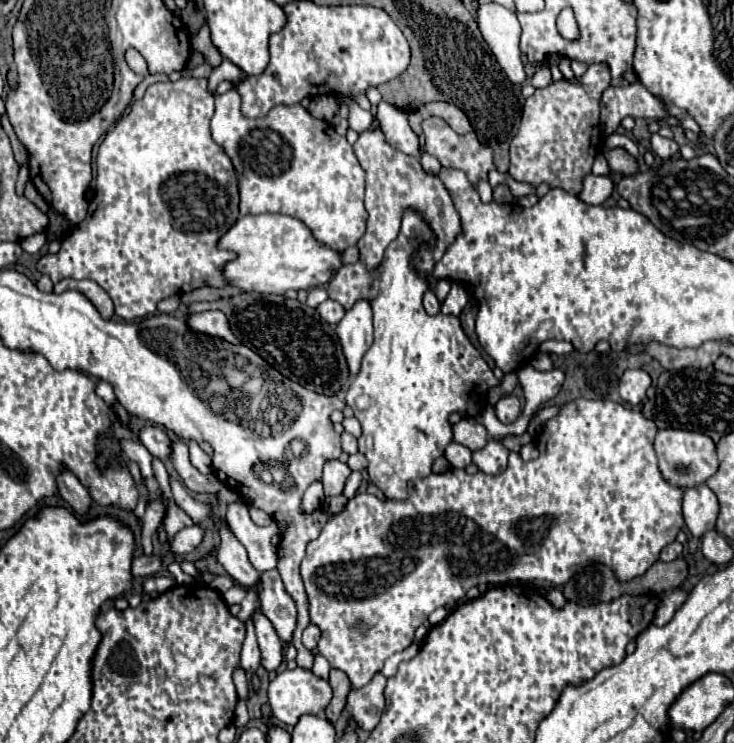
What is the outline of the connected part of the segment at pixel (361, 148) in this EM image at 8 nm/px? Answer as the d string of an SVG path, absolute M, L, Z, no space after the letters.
M369 129L369 131L359 133L359 139L355 141L353 149L355 149L355 155L357 155L361 167L367 173L365 209L369 213L369 221L367 221L365 235L357 243L357 247L361 251L361 261L367 265L367 269L379 267L387 245L399 235L403 209L411 207L411 209L423 213L425 221L431 225L431 229L437 235L433 247L425 245L423 251L415 253L415 257L413 257L413 265L429 277L429 283L433 287L437 283L437 279L431 277L431 265L435 265L435 261L439 261L439 257L443 255L443 249L447 249L447 241L451 241L451 237L455 237L455 233L459 233L459 215L455 213L455 207L451 205L451 197L449 197L447 189L443 187L443 183L439 181L437 175L429 175L423 171L419 159L399 153L397 149L391 149L391 145L387 145L387 141L383 141L381 129Z

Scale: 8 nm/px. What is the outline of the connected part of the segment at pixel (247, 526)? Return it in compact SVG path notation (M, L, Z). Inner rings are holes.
M227 505L227 523L235 537L247 549L249 561L257 571L267 571L277 565L277 547L271 543L274 535L282 536L287 524L273 521L269 527L259 527L251 521L245 505Z

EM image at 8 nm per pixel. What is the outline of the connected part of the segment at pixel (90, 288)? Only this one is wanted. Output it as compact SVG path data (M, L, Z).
M63 279L55 285L55 293L63 293L63 291L69 291L69 289L75 289L79 293L83 293L101 313L103 319L111 319L115 313L113 313L113 301L111 297L91 279Z

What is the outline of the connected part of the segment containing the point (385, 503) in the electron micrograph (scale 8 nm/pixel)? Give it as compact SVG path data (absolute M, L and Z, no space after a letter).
M575 399L571 403L561 405L559 413L551 417L545 423L543 431L535 437L539 457L533 461L523 461L517 453L509 453L509 465L499 475L487 475L481 471L477 471L475 475L469 475L463 469L447 469L445 473L439 473L439 475L431 473L429 477L411 481L411 491L405 501L377 499L375 495L367 491L357 493L353 499L349 499L349 503L339 515L335 515L333 519L325 523L325 527L321 529L321 535L307 545L307 555L301 563L301 579L307 591L309 619L313 625L321 629L321 639L317 643L319 655L323 655L331 663L331 667L345 671L347 677L351 679L351 685L355 689L361 689L373 679L375 673L383 669L383 663L387 657L407 649L413 643L415 629L423 621L427 621L427 617L435 609L439 607L455 609L457 605L465 603L467 601L465 593L471 587L503 585L503 583L509 583L509 585L531 583L535 587L559 587L559 585L565 585L569 577L575 573L577 565L585 561L601 561L603 565L615 571L617 581L631 581L643 575L659 559L661 549L673 543L679 529L683 527L683 513L681 513L683 491L677 485L671 485L659 471L657 455L653 451L655 433L657 433L657 425L637 409L627 409L619 403L605 401L605 399L599 399L599 401Z

